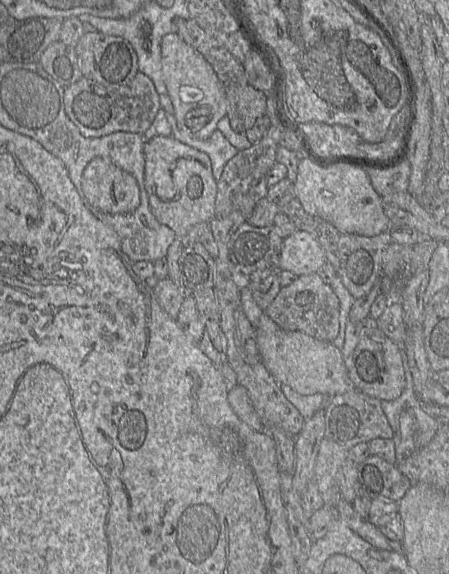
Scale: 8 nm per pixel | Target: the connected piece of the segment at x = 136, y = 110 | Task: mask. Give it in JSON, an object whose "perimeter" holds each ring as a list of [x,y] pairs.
{"perimeter":[[[140,71],[129,84],[118,88],[107,88],[83,77],[65,87],[64,107],[85,137],[101,137],[119,131],[144,134],[161,109],[152,80]]]}

